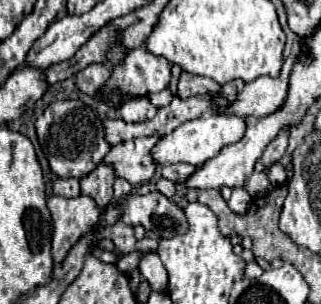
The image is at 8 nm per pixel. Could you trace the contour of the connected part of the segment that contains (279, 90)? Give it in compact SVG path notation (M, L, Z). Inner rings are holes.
M294 48L292 54L284 60L284 66L282 66L282 72L278 78L260 76L260 78L248 82L244 86L244 90L238 94L236 102L232 102L232 106L226 112L228 114L236 112L238 116L246 116L246 118L248 116L262 118L262 116L274 114L278 108L282 108L282 104L286 102L290 72L294 68L296 54L298 54L298 48Z

